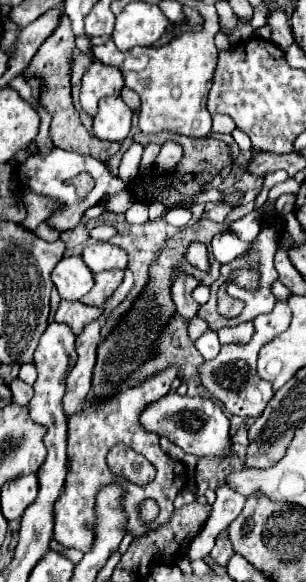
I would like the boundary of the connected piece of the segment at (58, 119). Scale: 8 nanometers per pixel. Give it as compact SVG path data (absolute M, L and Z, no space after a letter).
M64 17L58 29L44 41L44 45L38 49L34 59L30 61L28 69L24 69L26 79L34 79L40 85L40 103L52 113L52 125L50 125L50 139L54 147L66 149L66 151L76 151L76 153L86 153L102 163L106 163L110 157L114 157L120 149L120 143L108 143L92 137L86 127L82 125L78 111L72 105L70 97L70 69L74 65L74 33L70 27L70 19Z

